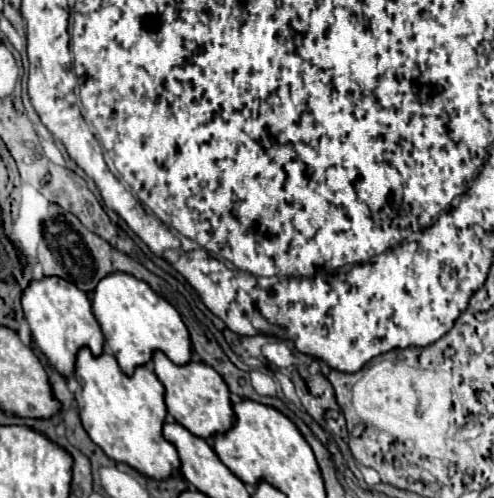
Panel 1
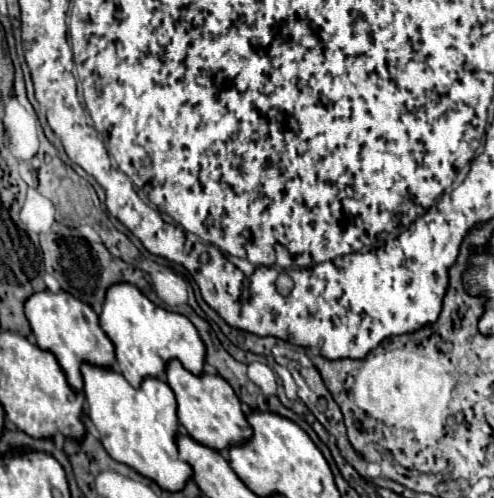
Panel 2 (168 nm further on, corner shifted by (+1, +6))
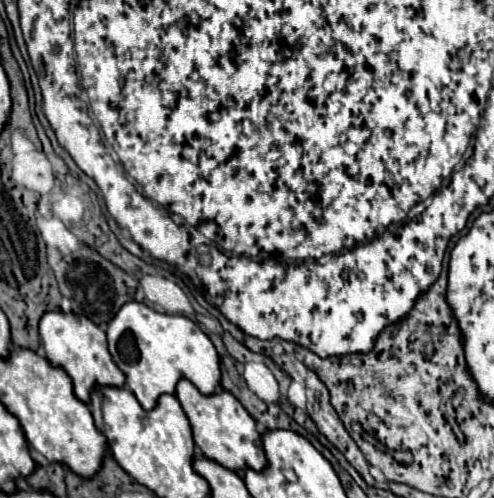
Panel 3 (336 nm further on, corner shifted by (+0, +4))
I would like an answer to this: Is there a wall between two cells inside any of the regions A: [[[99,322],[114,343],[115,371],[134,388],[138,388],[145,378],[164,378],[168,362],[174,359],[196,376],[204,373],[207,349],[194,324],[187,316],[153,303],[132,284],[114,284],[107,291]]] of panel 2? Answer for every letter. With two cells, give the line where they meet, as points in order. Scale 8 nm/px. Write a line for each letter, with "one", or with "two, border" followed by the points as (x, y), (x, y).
A: one

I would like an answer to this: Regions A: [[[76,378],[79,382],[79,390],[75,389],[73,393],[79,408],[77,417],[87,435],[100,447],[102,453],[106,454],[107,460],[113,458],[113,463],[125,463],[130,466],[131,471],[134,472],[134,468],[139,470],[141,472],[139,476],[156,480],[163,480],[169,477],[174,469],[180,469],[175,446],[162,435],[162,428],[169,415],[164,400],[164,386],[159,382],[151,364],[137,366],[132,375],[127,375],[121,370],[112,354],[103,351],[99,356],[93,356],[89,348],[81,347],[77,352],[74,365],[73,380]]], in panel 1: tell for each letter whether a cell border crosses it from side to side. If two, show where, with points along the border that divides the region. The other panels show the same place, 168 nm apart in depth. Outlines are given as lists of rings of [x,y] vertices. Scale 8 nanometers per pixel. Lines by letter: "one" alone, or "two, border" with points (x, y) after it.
A: one

